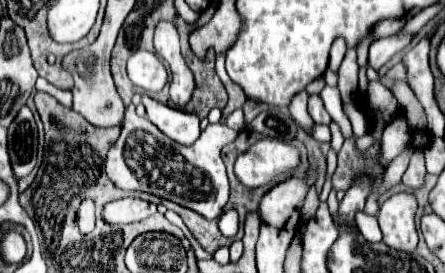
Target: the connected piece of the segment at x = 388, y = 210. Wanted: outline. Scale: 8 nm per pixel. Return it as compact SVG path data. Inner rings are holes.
M395 194L379 210L379 226L383 232L383 242L399 252L415 252L417 230L415 230L415 210L417 202L413 194Z

